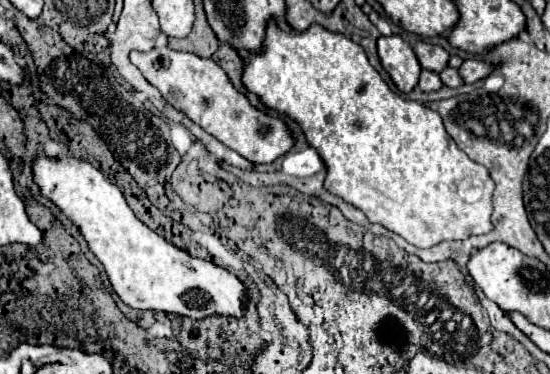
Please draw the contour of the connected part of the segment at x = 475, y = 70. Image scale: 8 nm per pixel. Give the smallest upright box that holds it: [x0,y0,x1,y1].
[459,58,495,84]

